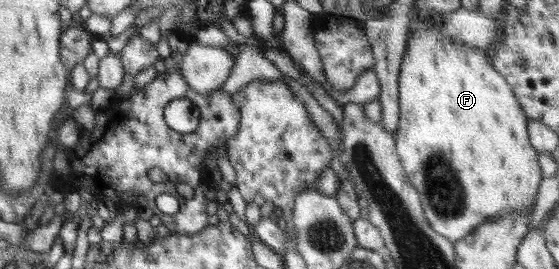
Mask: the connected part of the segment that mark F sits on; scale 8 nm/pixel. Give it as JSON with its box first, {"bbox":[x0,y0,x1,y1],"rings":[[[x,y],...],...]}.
{"bbox":[395,26,543,243],"rings":[[[432,26],[423,31],[409,32],[402,58],[400,74],[398,74],[400,120],[395,136],[395,152],[408,180],[418,191],[424,218],[426,218],[428,224],[442,237],[454,243],[483,225],[484,222],[492,222],[492,218],[500,218],[500,216],[506,216],[506,214],[532,215],[536,195],[538,194],[537,190],[540,181],[543,179],[541,166],[538,162],[539,152],[530,144],[528,138],[527,122],[529,119],[524,114],[512,87],[492,67],[489,52],[479,48],[467,47],[449,36],[443,35],[440,26]]]}

